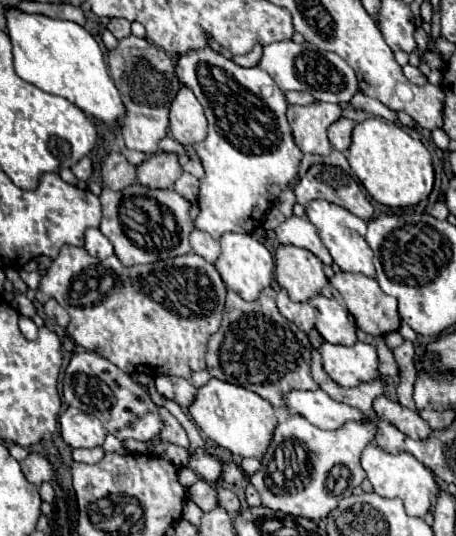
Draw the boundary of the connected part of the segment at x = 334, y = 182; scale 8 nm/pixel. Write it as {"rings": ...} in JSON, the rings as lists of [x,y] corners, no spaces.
{"rings":[[[313,164],[295,184],[295,196],[303,206],[307,206],[311,200],[321,198],[347,208],[363,220],[369,220],[373,216],[369,198],[361,192],[359,184],[339,166]]]}

